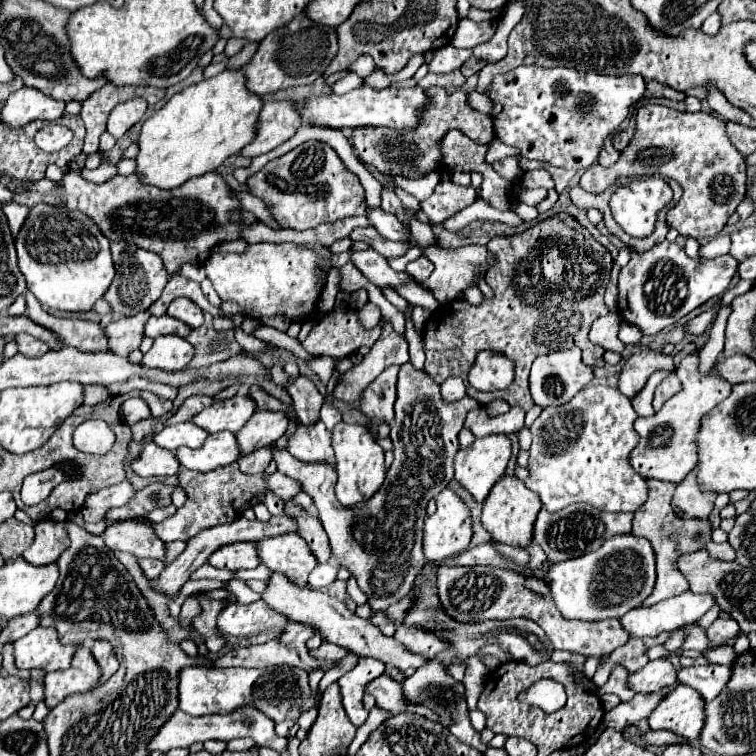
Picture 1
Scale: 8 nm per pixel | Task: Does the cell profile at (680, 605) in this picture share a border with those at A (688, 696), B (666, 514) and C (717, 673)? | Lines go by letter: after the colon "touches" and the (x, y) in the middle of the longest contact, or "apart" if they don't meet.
A: apart
B: touches (666, 598)
C: apart

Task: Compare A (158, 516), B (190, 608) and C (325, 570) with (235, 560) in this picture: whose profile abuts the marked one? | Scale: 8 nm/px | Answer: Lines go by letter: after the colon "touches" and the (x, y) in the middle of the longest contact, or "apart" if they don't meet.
A: apart
B: apart
C: apart

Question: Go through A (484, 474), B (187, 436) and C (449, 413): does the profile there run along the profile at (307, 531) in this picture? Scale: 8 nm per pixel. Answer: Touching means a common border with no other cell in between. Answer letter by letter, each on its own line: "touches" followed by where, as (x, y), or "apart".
A: apart
B: apart
C: touches (326, 534)

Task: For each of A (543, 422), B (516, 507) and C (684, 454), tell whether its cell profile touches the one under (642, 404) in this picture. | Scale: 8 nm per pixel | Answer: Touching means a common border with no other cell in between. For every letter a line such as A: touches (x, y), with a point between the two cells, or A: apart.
A: touches (634, 408)
B: apart
C: touches (646, 415)

